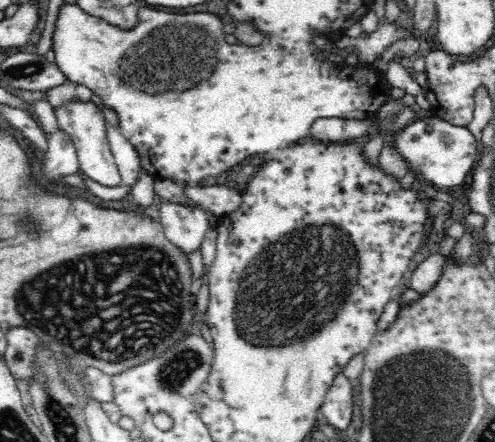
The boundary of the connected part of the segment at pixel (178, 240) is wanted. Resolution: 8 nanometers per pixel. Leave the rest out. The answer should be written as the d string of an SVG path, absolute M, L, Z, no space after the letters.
M160 204L160 220L166 240L184 251L186 256L198 251L208 230L207 212L199 206L191 208L182 204Z

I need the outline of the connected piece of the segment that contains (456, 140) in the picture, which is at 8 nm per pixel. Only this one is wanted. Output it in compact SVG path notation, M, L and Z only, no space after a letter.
M432 114L420 116L392 132L396 132L393 136L396 151L406 162L408 171L412 169L426 181L438 186L462 184L479 160L476 140L466 127L454 126Z

